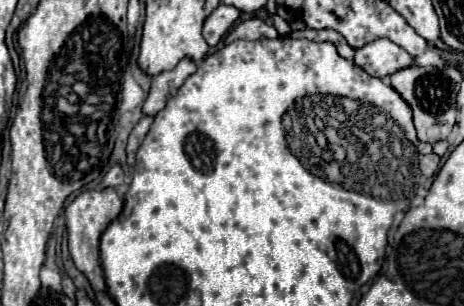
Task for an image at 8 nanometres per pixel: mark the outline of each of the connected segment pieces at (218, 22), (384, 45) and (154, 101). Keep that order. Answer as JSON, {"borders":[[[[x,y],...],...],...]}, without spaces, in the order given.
{"borders":[[[[219,4],[211,16],[207,18],[205,26],[203,26],[203,36],[207,40],[209,46],[217,46],[223,36],[227,34],[227,30],[235,24],[235,20],[239,18],[241,12],[233,6],[227,6],[227,4]]],[[[377,38],[367,46],[355,50],[355,64],[367,70],[367,74],[385,78],[393,72],[413,64],[413,58],[389,38]]],[[[185,58],[183,62],[179,62],[179,66],[175,66],[175,70],[169,70],[169,72],[163,72],[159,76],[153,76],[151,78],[149,96],[143,102],[143,114],[145,116],[155,116],[159,110],[163,110],[165,104],[167,104],[167,100],[177,94],[179,86],[195,70],[197,70],[197,64],[191,62],[189,58]]]]}

